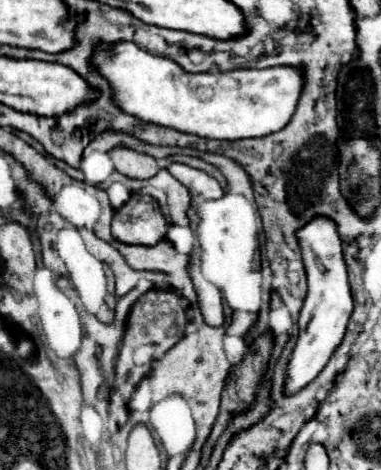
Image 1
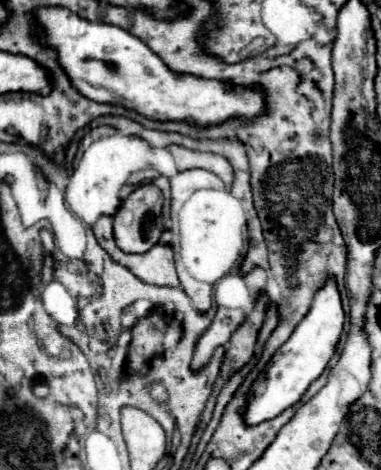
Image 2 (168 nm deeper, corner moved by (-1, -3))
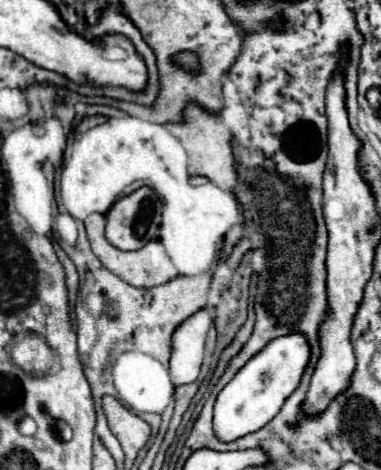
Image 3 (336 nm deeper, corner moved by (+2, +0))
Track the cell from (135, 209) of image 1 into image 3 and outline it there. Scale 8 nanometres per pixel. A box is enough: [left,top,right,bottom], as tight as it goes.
[105,187,161,251]

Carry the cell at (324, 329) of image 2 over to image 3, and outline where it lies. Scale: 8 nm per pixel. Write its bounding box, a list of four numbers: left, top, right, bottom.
[213,333,309,441]

